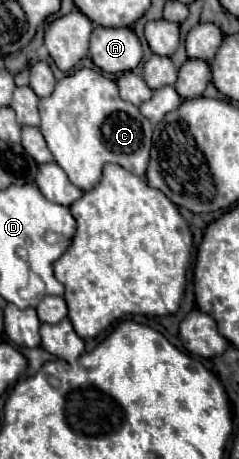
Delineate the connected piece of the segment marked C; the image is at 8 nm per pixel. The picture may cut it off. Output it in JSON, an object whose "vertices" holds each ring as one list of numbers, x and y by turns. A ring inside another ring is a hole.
{"vertices":[[77,69,57,81,51,107,39,107,41,133,55,161,81,191,93,189,101,179,105,163,117,163,133,175,145,177,151,151,153,125,139,113,137,105,119,97,117,83,93,69]]}

